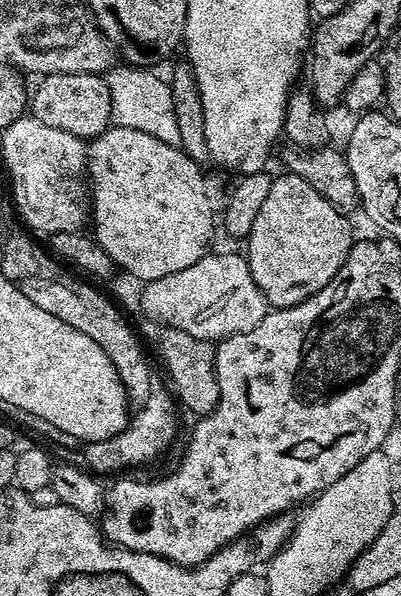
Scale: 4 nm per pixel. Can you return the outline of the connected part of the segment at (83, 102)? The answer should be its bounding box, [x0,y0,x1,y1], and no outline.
[29,74,112,142]

